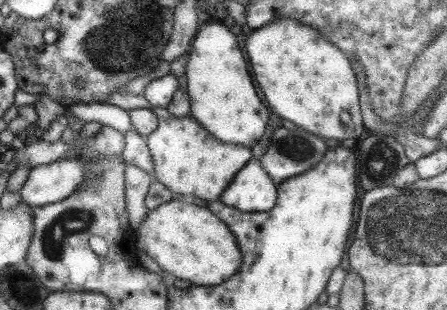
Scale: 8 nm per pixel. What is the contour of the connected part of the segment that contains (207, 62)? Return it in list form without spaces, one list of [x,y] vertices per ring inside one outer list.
[[[212,21],[200,26],[193,38],[184,73],[189,116],[214,139],[250,149],[266,129],[268,111],[256,95],[236,37],[226,26],[222,27],[218,22]]]

